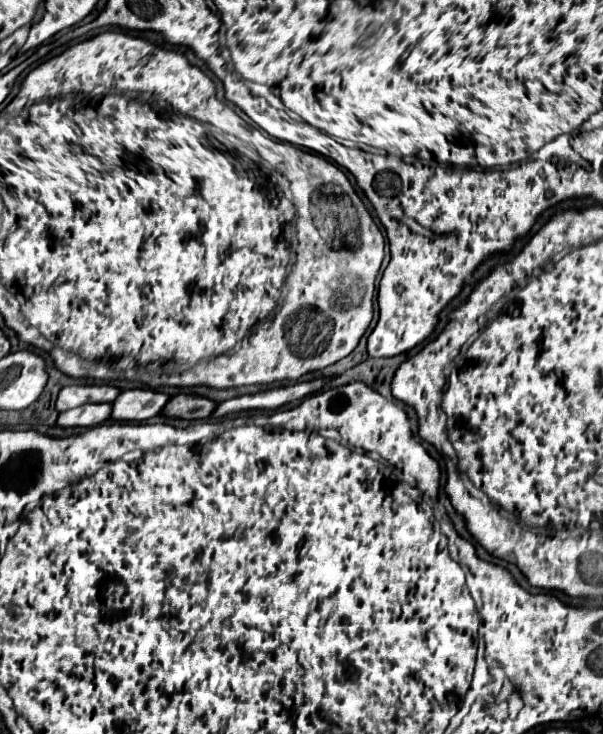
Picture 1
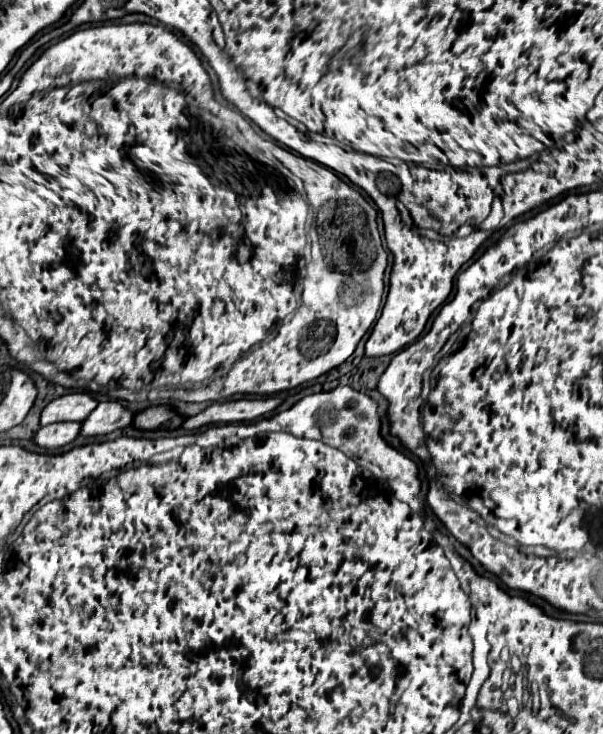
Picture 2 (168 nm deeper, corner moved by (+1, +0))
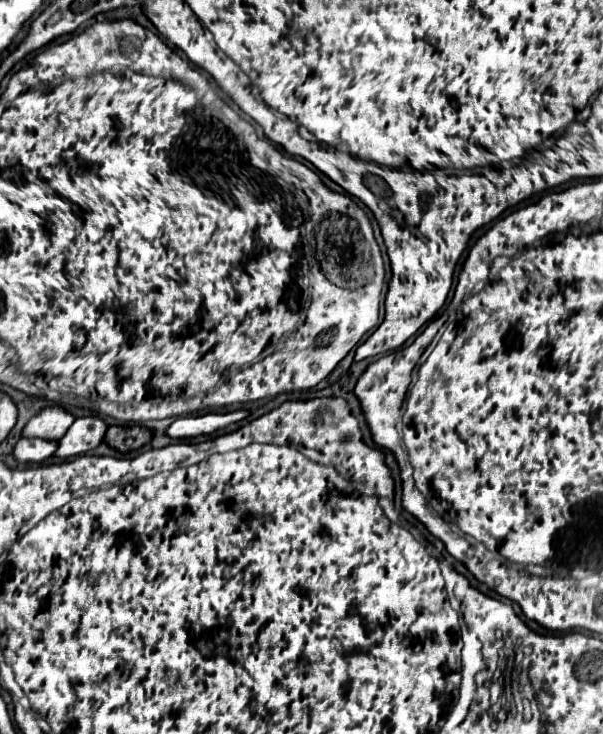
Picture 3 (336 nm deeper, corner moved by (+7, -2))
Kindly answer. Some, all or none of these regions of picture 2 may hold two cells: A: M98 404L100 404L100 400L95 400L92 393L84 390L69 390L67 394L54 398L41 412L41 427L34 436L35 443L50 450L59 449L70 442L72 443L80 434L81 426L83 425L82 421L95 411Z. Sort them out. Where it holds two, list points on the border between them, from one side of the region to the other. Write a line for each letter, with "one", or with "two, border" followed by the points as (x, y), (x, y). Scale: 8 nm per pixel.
A: two, border (81, 421), (61, 420), (41, 427)

